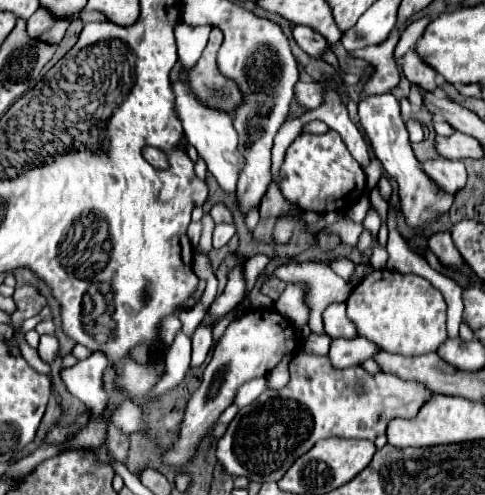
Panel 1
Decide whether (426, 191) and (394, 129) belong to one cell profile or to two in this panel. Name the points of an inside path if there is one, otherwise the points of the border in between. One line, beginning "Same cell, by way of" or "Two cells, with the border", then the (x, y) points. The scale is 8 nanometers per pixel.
Same cell, by way of (419, 177), (401, 135)

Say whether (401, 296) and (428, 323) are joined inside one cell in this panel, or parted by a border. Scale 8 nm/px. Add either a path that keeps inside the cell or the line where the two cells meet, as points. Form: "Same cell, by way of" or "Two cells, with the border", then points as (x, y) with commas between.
Same cell, by way of (427, 319)

